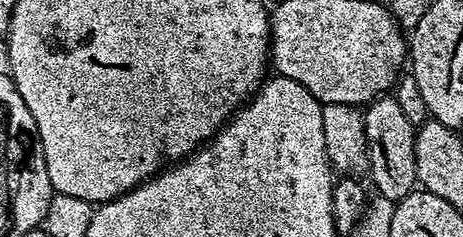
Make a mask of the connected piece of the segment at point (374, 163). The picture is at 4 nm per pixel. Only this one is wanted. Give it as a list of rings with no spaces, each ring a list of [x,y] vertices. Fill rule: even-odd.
[[[384,94],[362,109],[367,139],[366,171],[371,171],[375,192],[396,202],[417,188],[417,160],[415,158],[416,125],[405,118],[405,113],[392,95]]]

